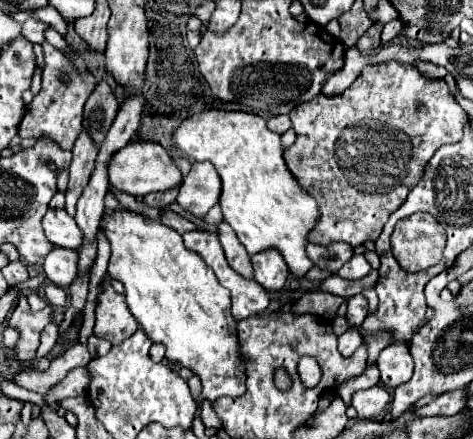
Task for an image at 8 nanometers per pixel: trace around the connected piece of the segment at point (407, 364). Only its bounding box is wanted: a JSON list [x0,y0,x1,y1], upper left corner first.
[377,344,413,388]

